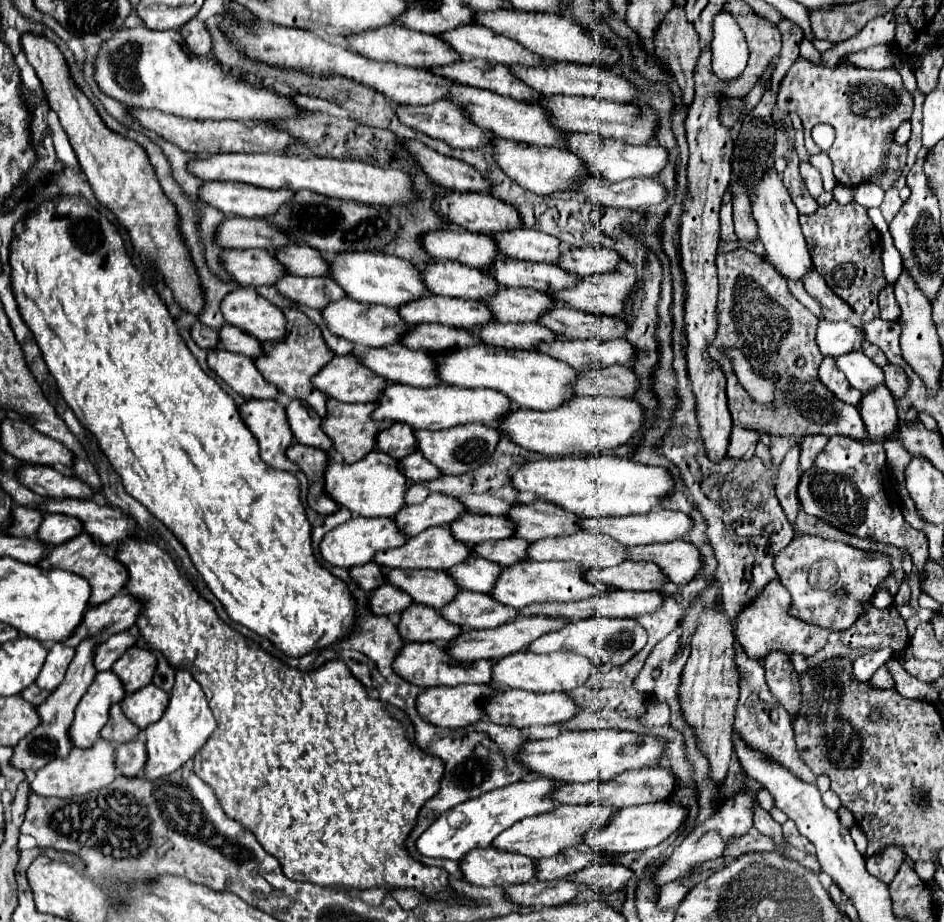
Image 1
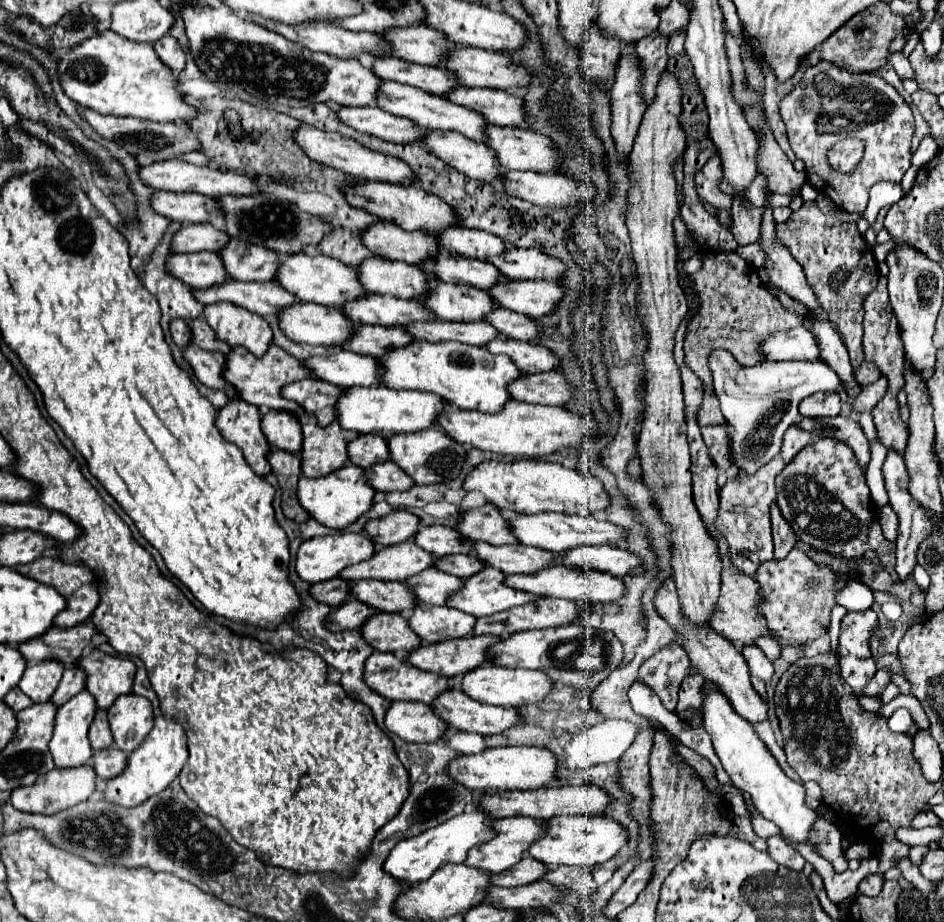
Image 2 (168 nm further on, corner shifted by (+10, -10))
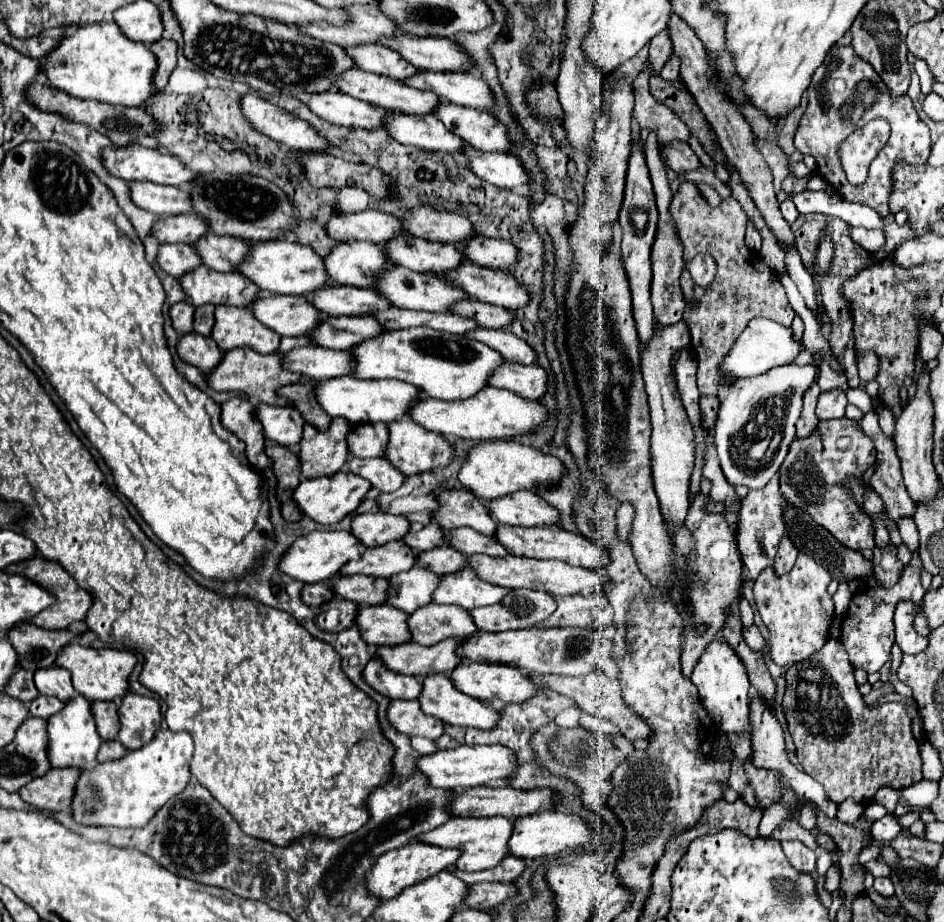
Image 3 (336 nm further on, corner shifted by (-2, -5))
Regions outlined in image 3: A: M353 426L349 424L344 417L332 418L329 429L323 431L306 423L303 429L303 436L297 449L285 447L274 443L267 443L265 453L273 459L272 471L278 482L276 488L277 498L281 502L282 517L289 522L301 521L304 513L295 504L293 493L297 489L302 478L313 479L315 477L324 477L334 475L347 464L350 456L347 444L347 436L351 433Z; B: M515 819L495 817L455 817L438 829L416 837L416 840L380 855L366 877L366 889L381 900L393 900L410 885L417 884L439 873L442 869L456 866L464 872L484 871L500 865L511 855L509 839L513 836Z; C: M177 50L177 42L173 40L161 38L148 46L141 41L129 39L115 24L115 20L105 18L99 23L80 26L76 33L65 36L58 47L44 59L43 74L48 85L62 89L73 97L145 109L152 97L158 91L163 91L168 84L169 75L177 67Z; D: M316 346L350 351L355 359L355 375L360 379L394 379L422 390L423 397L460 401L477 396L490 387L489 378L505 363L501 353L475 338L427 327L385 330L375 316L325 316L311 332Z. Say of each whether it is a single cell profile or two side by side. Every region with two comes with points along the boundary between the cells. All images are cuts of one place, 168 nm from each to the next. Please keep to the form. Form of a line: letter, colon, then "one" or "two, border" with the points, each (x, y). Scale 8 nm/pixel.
A: two, border (296, 450), (299, 464), (302, 477)
B: two, border (416, 840), (443, 847), (458, 848), (461, 854), (456, 859), (456, 865)
C: two, border (150, 46), (150, 50), (157, 60), (152, 80), (153, 85), (158, 90)
D: two, border (385, 330), (377, 336), (357, 344), (350, 352)

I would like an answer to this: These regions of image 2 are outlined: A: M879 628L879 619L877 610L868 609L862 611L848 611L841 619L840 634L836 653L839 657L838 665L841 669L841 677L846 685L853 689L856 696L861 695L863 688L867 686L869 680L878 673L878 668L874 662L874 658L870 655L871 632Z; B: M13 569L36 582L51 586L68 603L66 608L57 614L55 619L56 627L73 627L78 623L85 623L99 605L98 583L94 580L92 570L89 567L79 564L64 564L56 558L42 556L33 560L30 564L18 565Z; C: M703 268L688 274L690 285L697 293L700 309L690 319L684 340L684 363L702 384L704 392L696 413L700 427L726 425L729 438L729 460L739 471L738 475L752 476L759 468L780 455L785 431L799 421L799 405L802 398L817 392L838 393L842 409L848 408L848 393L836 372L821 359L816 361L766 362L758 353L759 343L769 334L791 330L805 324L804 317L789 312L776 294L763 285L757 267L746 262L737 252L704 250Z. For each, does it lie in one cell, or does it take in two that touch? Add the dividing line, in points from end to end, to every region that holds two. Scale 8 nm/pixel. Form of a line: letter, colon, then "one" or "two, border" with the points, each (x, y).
A: one
B: one
C: two, border (764, 362), (743, 366), (725, 349), (715, 349), (706, 357), (706, 366), (725, 424)

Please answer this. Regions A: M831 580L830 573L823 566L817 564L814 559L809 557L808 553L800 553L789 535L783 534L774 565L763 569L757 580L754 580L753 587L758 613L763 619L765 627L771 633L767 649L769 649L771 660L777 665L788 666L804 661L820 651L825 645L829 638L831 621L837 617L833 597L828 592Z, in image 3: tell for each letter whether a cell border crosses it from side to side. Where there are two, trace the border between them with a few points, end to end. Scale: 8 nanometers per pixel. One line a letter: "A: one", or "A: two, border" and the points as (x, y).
A: two, border (800, 553), (796, 557), (793, 566), (787, 572), (778, 574), (772, 565)

